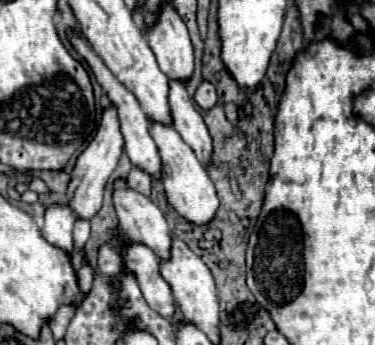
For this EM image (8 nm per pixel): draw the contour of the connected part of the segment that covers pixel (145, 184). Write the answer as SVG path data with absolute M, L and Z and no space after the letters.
M133 166L131 172L129 172L129 176L127 176L127 182L129 182L131 188L139 190L141 194L145 194L145 196L151 194L151 174L147 174L145 170Z

